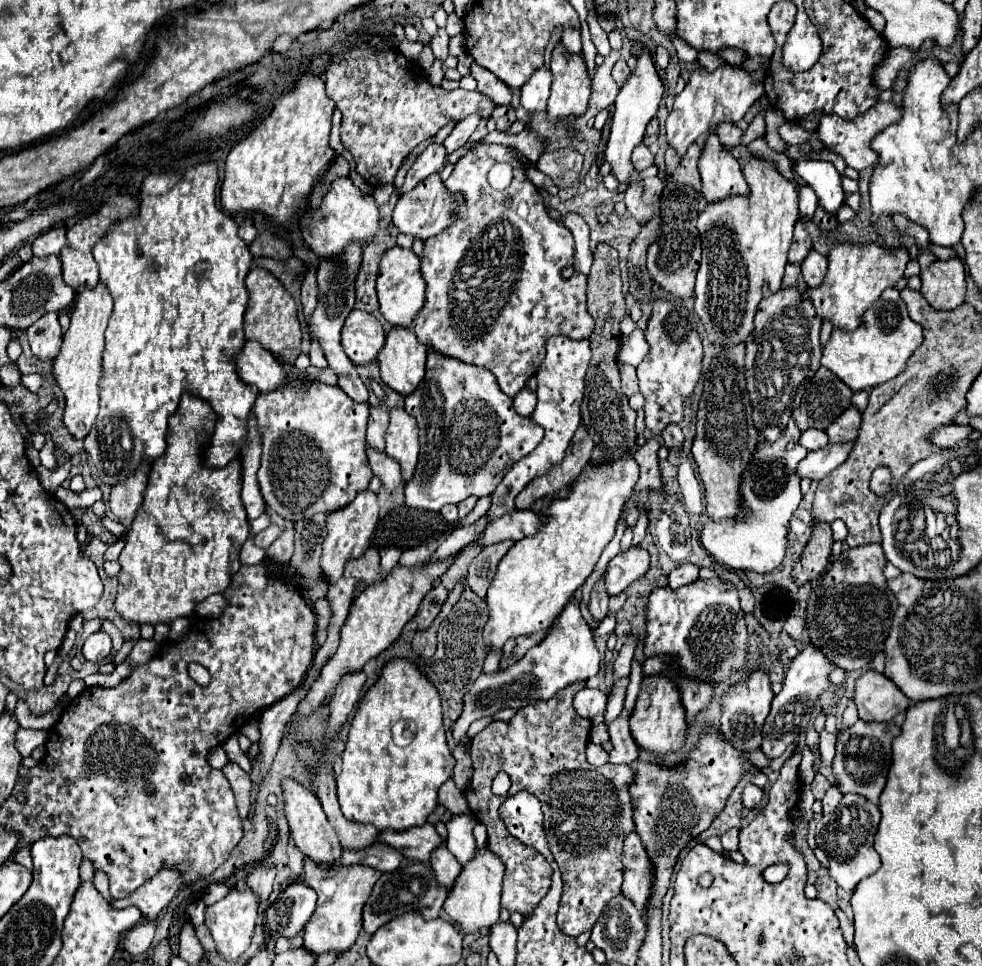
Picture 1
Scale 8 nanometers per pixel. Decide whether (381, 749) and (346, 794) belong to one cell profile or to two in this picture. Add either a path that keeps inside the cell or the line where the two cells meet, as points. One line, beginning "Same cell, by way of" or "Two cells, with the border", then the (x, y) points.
Same cell, by way of (343, 786)

